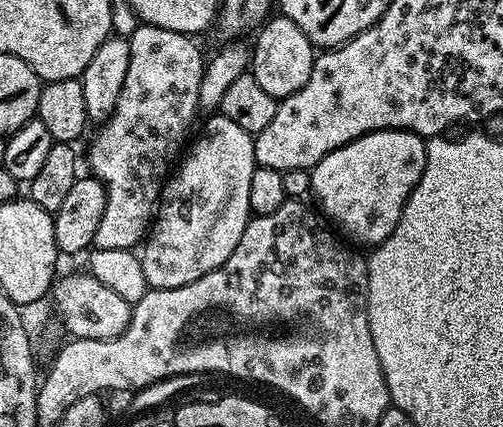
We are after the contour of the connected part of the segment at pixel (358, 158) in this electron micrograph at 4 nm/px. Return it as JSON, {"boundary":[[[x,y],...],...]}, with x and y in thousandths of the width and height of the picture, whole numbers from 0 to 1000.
{"boundary":[[[763,302],[722,316],[666,354],[658,354],[658,363],[644,368],[618,398],[618,461],[630,468],[628,487],[648,511],[654,506],[688,546],[684,553],[704,576],[748,578],[759,574],[777,550],[777,541],[785,541],[785,532],[793,522],[793,504],[801,504],[801,485],[841,410],[845,333],[847,323],[835,321],[831,311],[811,311],[807,302]]]}

